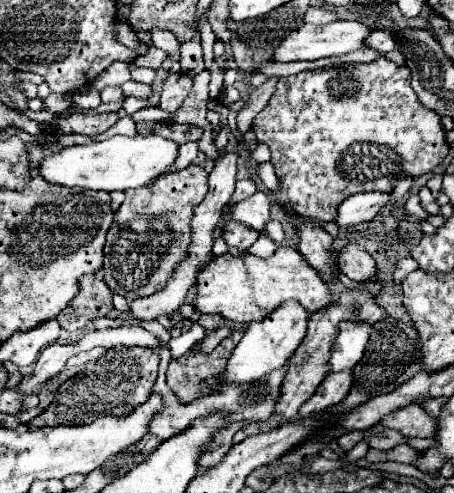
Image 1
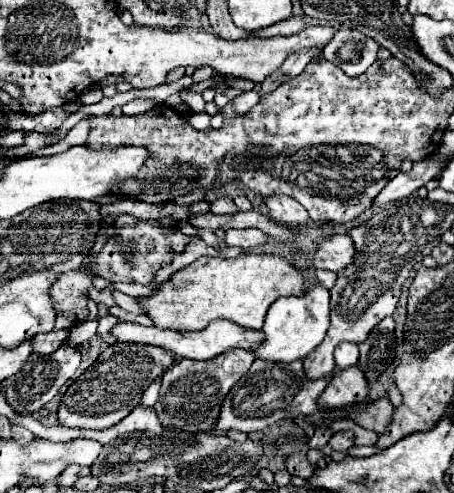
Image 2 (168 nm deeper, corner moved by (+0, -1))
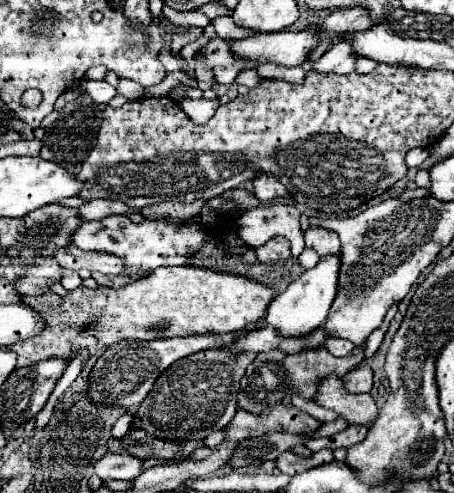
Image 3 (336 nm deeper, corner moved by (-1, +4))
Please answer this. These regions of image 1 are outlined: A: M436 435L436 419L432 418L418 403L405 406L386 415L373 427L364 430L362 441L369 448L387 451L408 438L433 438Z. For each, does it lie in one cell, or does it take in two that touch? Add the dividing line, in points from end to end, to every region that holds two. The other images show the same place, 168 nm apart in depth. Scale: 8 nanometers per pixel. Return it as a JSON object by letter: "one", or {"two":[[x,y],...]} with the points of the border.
{"A":{"two":[[380,422],[383,426],[394,428],[402,436]]}}

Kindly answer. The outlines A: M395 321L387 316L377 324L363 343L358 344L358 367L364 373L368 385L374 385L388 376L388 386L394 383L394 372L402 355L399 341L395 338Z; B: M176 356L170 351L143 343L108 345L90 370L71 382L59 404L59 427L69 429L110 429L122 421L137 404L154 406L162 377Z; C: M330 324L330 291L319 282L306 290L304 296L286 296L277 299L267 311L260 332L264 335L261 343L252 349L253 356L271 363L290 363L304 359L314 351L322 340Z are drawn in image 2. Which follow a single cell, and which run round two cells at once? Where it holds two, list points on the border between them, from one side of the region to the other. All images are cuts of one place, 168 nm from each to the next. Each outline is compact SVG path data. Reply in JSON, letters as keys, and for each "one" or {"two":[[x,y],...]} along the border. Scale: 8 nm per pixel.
{"A":"one","B":{"two":[[162,374],[160,373],[143,391],[140,403]]},"C":"one"}

